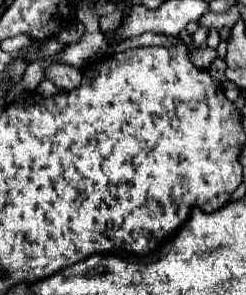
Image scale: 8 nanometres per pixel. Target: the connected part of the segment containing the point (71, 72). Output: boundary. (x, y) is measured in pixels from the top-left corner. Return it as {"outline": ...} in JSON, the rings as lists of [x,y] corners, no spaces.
{"outline":[[[55,64],[45,72],[45,78],[51,80],[59,92],[69,92],[73,88],[79,88],[81,84],[81,70],[67,64]]]}

